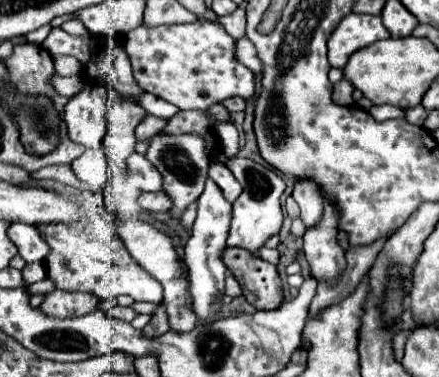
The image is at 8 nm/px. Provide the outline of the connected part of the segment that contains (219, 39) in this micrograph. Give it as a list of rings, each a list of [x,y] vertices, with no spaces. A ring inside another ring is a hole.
[[[219,22],[169,24],[155,28],[139,26],[133,34],[127,34],[125,52],[131,60],[137,84],[145,92],[175,104],[179,110],[205,110],[231,96],[249,98],[255,90],[253,72],[233,58],[235,40]]]

